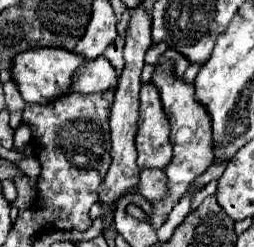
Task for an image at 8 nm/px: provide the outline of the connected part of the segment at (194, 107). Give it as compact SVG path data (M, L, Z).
M155 68L151 82L155 82L159 88L163 110L171 125L170 137L173 145L173 158L165 169L168 177L167 196L162 201L153 202L153 210L148 213L149 224L159 230L175 204L189 188L189 184L211 166L211 120L207 120L207 112L203 112L203 106L195 104L193 84L185 84L181 78L175 80L173 76L167 76L163 68Z

